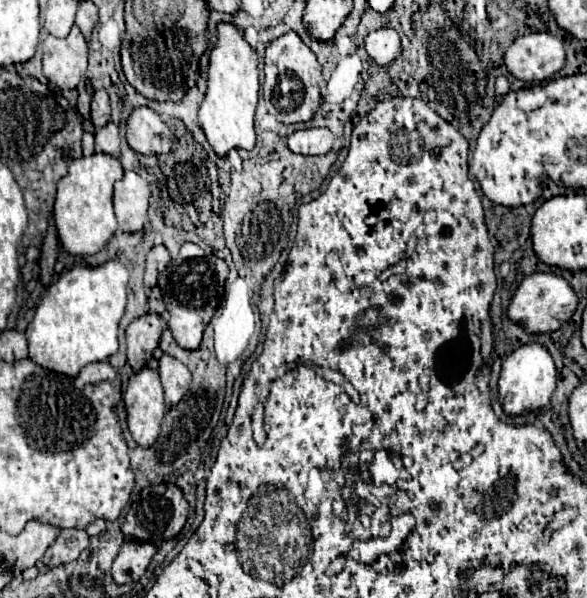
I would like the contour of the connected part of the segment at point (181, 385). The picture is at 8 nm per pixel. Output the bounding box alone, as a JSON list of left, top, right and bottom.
[158,354,192,406]

